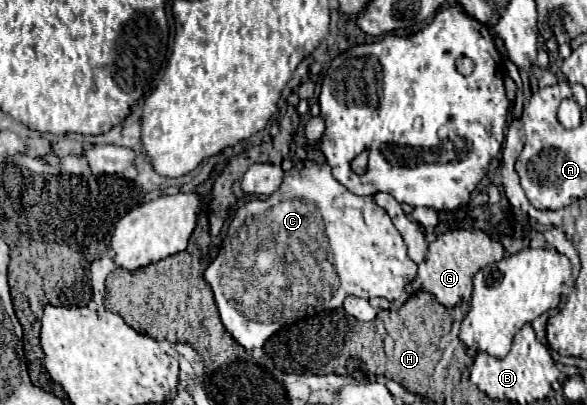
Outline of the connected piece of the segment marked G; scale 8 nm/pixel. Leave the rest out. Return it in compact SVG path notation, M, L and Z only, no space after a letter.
M449 230L429 244L425 260L419 264L417 278L411 282L411 292L425 290L433 294L443 306L455 306L471 296L473 276L477 270L503 258L503 246L491 240L481 230Z

